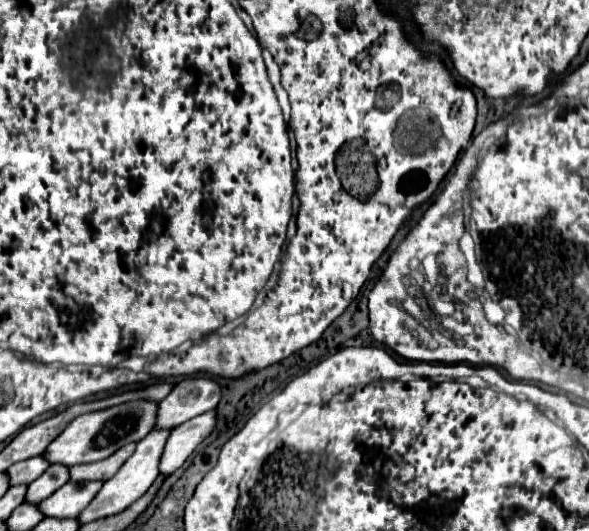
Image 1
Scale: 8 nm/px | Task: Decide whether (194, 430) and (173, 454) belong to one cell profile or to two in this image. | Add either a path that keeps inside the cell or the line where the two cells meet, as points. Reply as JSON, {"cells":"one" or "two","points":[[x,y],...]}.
{"cells":"one","points":[[177,438]]}

